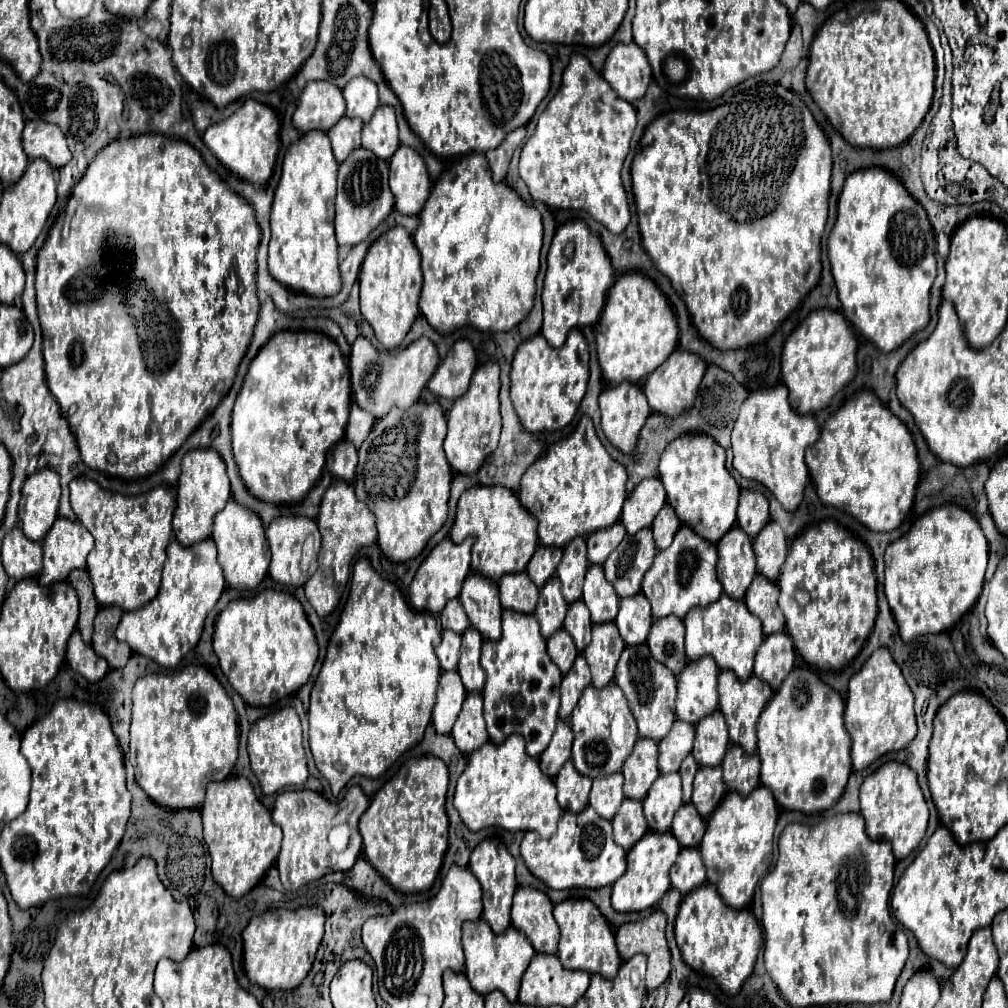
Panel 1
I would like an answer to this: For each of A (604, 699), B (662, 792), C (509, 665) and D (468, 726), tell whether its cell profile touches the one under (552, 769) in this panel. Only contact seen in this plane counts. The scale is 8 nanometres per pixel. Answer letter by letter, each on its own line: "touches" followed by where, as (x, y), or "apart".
A: touches (573, 738)
B: apart
C: touches (550, 739)
D: apart

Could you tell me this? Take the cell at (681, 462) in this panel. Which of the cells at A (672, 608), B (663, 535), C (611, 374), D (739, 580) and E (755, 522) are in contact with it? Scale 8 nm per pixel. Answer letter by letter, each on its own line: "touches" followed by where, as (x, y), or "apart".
A: touches (698, 533)
B: touches (675, 511)
C: apart
D: touches (725, 533)
E: touches (737, 506)

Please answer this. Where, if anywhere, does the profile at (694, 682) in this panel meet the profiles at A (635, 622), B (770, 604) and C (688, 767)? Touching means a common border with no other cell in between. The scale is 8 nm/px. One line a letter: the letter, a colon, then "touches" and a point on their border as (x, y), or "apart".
A: apart
B: apart
C: apart

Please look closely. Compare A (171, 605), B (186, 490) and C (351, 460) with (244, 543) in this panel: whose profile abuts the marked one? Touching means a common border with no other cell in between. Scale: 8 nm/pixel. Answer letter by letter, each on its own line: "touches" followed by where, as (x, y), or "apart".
A: touches (218, 560)
B: touches (215, 516)
C: apart

